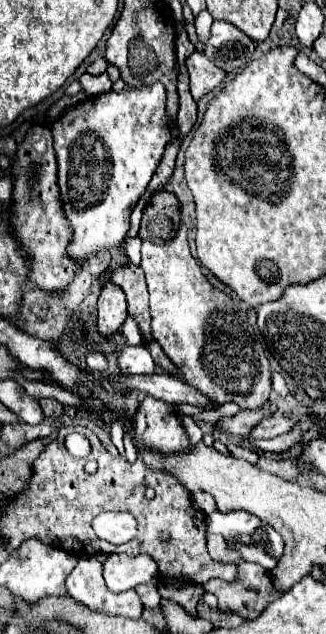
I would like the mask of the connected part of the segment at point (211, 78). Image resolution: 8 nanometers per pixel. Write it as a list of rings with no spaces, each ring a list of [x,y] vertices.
[[[193,52],[185,60],[189,78],[191,78],[191,94],[195,100],[213,92],[225,80],[225,72],[217,68],[211,60],[207,60],[201,52]]]

